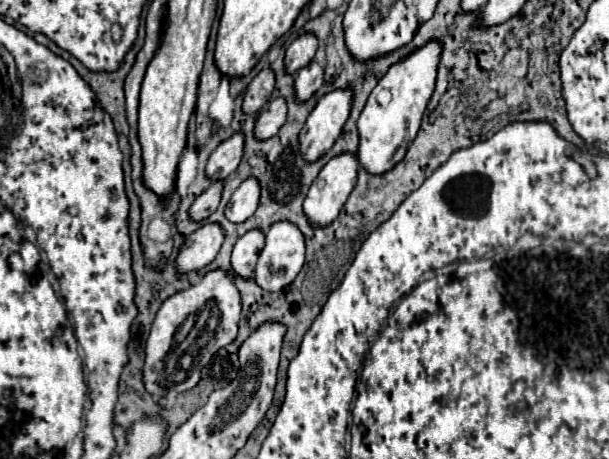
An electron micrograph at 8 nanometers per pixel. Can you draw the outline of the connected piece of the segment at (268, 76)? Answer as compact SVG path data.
M266 67L246 87L244 101L242 101L242 111L246 115L256 115L270 101L272 89L274 89L274 73L272 73L270 67Z

